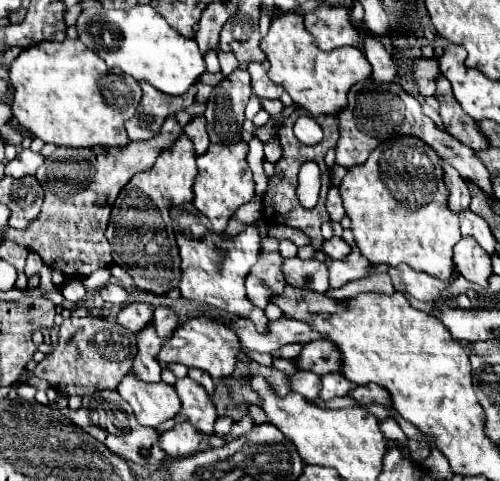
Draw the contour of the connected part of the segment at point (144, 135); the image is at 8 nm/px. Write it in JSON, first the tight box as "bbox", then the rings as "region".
{"bbox":[125,82,195,140],"region":[[[139,82],[139,86],[143,90],[143,96],[137,114],[129,122],[125,122],[125,130],[131,140],[153,138],[167,116],[185,110],[189,104],[193,104],[195,98],[195,86],[191,86],[185,92],[185,96],[177,96],[177,98],[171,98],[169,94],[161,94],[157,88],[149,86],[147,82]]]}

